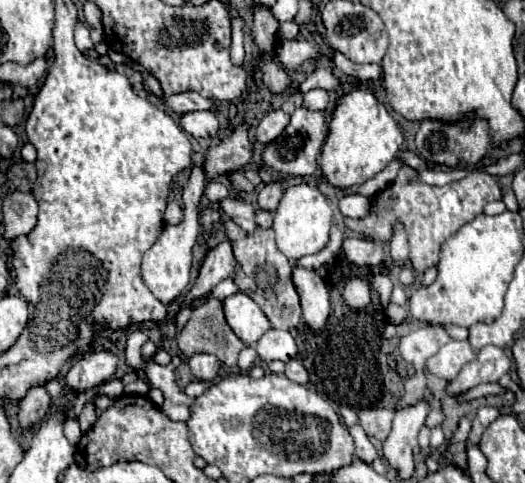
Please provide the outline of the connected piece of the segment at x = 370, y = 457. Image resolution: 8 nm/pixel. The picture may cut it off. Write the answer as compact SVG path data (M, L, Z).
M352 425L352 427L348 427L348 431L350 431L350 435L354 437L354 441L358 443L358 445L356 445L356 457L358 457L360 461L372 465L372 463L378 459L378 451L376 451L374 445L370 443L368 435L364 433L364 429L362 429L360 425Z

